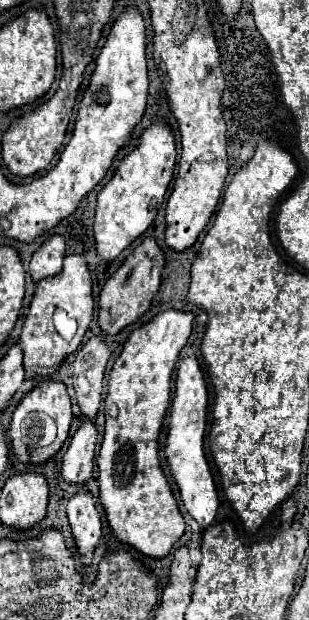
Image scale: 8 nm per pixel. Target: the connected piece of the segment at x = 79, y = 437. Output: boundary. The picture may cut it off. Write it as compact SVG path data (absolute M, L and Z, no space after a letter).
M83 418L81 426L71 438L71 444L63 456L61 476L67 482L87 482L93 472L95 460L95 444L97 444L97 424L91 418Z

